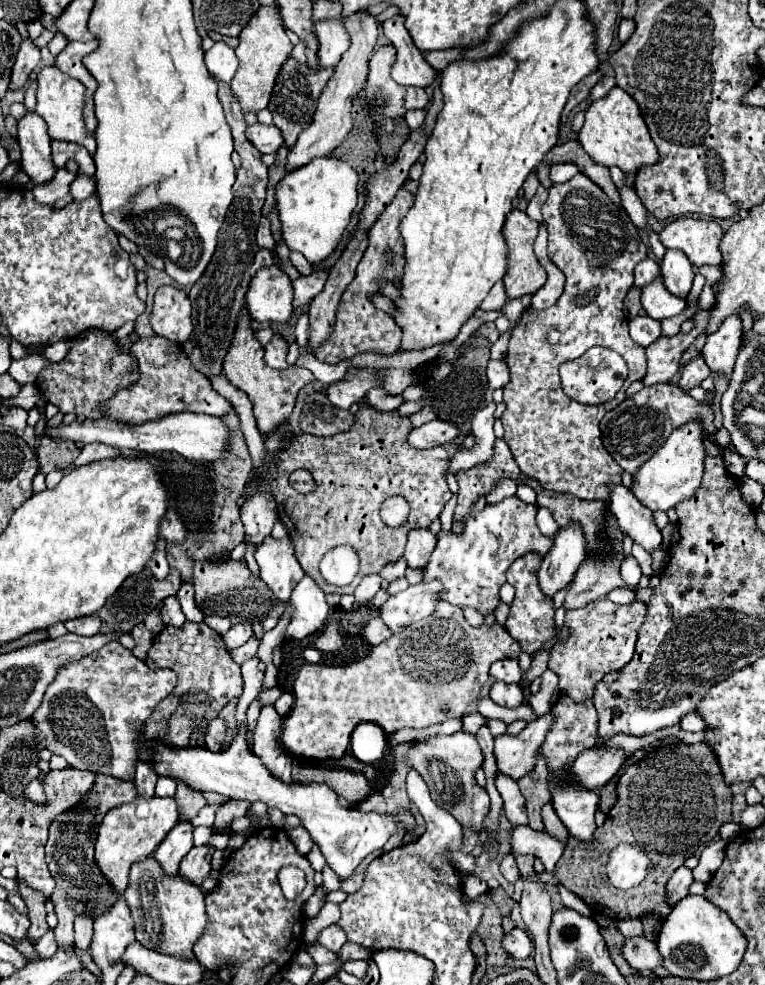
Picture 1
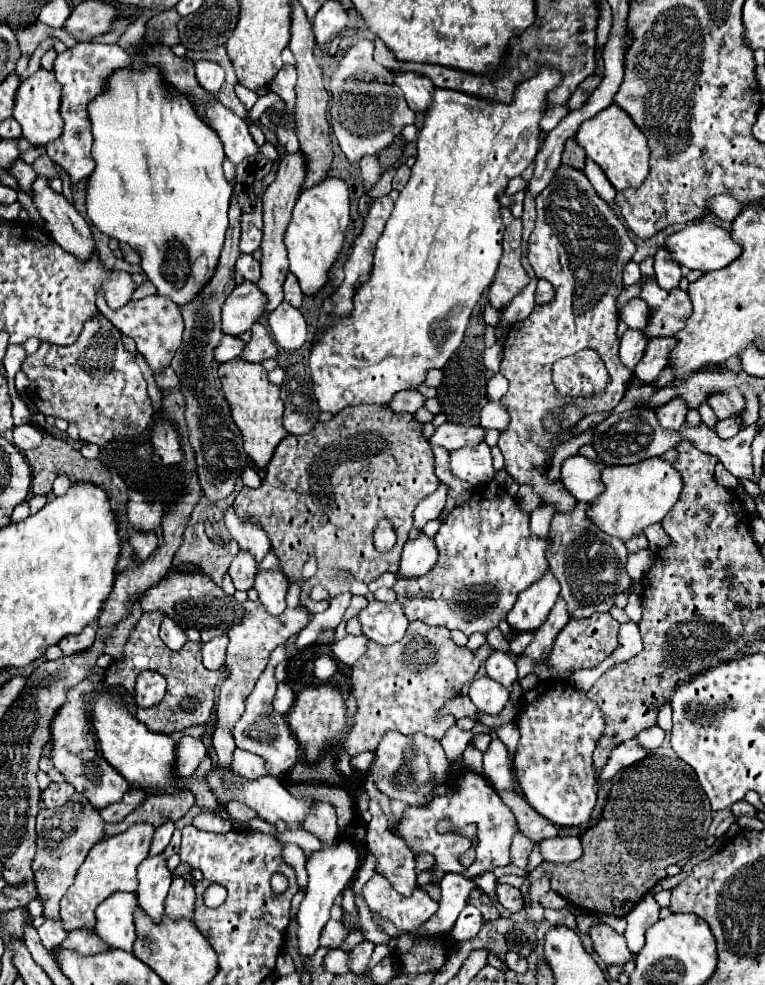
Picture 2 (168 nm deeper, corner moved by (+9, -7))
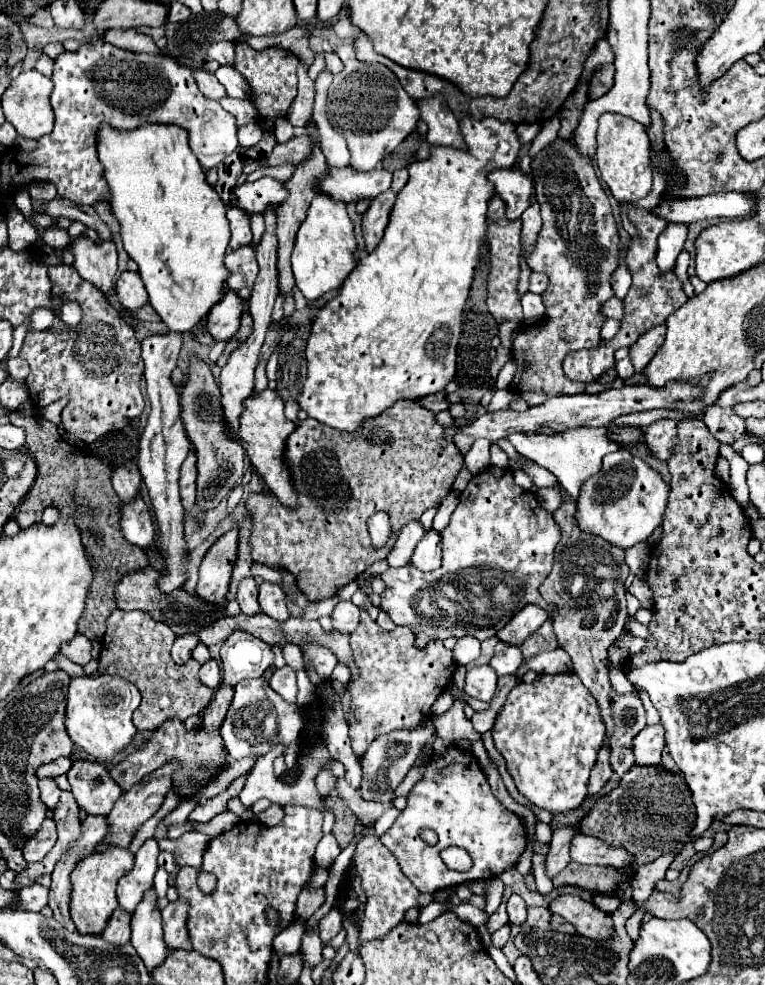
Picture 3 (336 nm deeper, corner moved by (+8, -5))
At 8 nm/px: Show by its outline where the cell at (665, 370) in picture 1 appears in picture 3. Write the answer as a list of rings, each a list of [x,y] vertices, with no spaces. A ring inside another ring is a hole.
[[[654,327],[650,331],[646,331],[646,335],[642,335],[632,347],[630,347],[630,357],[634,363],[636,371],[644,371],[646,365],[652,361],[654,353],[658,351],[658,347],[664,343],[666,337],[666,327]]]

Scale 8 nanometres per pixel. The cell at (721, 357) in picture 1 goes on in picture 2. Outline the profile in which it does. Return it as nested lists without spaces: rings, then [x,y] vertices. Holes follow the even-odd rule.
[[[729,389],[727,393],[709,397],[709,407],[715,411],[719,419],[729,419],[745,411],[745,397],[739,389]]]

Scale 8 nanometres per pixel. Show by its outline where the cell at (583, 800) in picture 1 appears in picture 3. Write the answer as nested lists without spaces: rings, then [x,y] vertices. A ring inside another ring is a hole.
[[[576,673],[564,675],[538,675],[532,683],[520,683],[510,691],[506,705],[494,723],[494,741],[504,755],[508,773],[512,775],[518,791],[536,807],[550,813],[568,813],[578,809],[588,797],[588,777],[596,763],[596,753],[606,735],[606,725],[600,717],[598,701],[582,685]]]

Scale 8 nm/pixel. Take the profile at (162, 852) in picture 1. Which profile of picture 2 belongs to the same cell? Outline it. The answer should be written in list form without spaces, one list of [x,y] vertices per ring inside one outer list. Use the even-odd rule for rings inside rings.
[[[163,855],[147,857],[137,869],[137,879],[139,887],[135,895],[139,899],[139,907],[145,911],[145,915],[151,915],[153,923],[161,923],[165,917],[163,901],[171,885],[171,873],[165,865]]]

